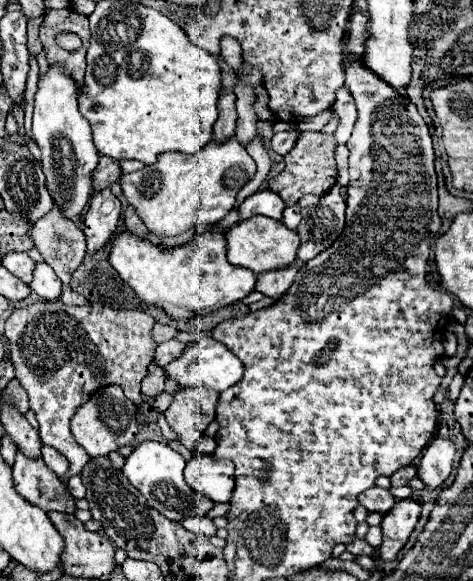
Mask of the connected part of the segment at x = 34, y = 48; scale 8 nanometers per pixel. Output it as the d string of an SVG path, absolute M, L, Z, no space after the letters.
M34 18L34 20L28 20L28 52L30 52L30 56L38 56L42 50L44 50L44 46L42 46L42 42L40 42L40 38L38 38L38 26L42 24L42 18Z

